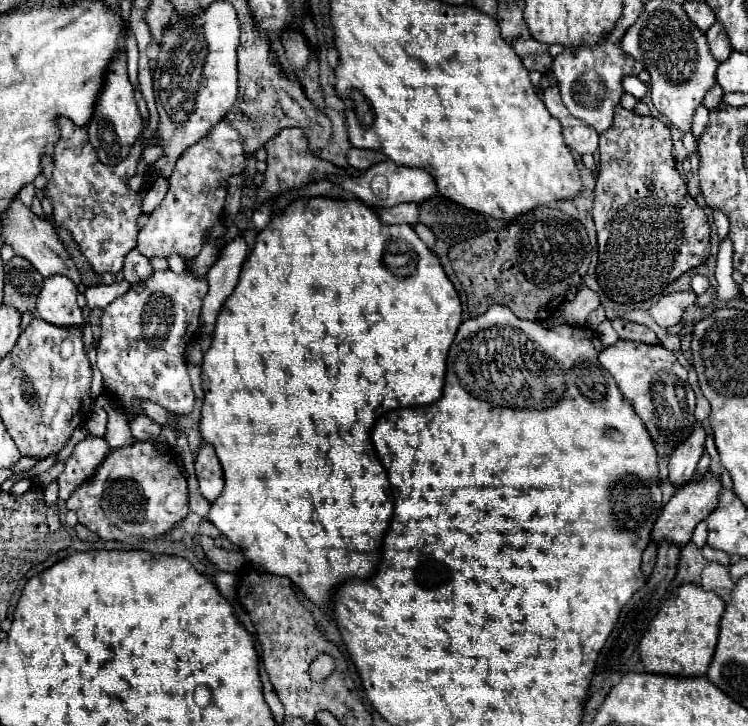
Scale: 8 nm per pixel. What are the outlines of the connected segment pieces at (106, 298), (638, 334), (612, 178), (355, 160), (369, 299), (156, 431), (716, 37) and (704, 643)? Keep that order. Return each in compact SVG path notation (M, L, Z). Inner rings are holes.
M120 281L120 283L112 283L112 285L92 285L86 289L84 297L90 309L94 307L106 307L110 305L116 297L120 297L122 293L126 293L126 289L130 287L128 281Z
M614 319L612 327L616 329L620 339L628 339L628 341L640 341L640 343L658 343L656 333L640 323L632 323L632 321L622 321L622 319Z
M620 105L614 109L614 123L612 127L600 135L600 165L598 165L598 177L596 177L596 189L594 189L594 209L592 209L592 217L596 223L596 231L598 231L598 267L596 267L596 275L598 275L598 283L604 289L604 293L618 301L618 303L636 303L636 301L646 301L652 295L656 295L660 289L664 289L668 283L676 281L682 273L686 273L692 267L702 265L708 255L710 255L710 225L706 219L704 209L688 195L686 191L686 183L682 181L682 177L676 171L676 163L672 159L672 137L670 137L670 129L656 117L640 117L634 111L622 109Z
M350 149L348 151L348 163L350 167L358 169L358 171L366 171L370 165L378 163L378 161L384 161L386 157L378 151L368 151L368 149Z
M302 197L292 201L282 213L272 215L266 229L256 237L256 243L240 269L240 281L236 289L224 301L218 313L212 345L204 353L200 365L204 389L200 435L204 443L214 447L226 481L222 495L210 507L208 519L218 527L222 535L240 547L244 557L256 569L290 577L292 583L296 583L306 593L306 597L322 609L332 605L330 593L344 579L370 577L374 565L380 559L382 537L388 529L394 505L386 469L378 461L370 441L370 429L374 427L374 421L390 409L418 407L438 401L444 385L446 355L460 323L462 303L458 291L444 273L436 253L422 243L412 225L382 225L378 213L358 199Z
M146 415L130 417L130 429L132 429L132 437L138 441L152 441L160 435L160 425L148 419Z
M714 23L708 31L706 31L706 39L708 39L708 47L710 47L710 53L714 55L714 59L718 59L720 63L728 59L730 55L730 45L726 41L726 35L722 33L722 25Z
M684 583L678 591L660 607L656 617L650 621L644 637L640 639L640 659L648 673L662 673L662 675L678 675L678 677L692 677L692 675L706 675L708 665L714 655L716 639L718 639L718 625L724 613L724 601L712 593L704 591L698 585Z

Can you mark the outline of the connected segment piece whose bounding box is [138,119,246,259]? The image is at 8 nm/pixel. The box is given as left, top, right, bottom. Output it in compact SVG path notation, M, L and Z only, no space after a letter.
M224 119L218 121L210 133L206 137L202 137L198 143L194 143L192 147L186 149L186 153L178 159L168 183L168 193L164 197L164 201L150 213L148 223L140 229L138 233L138 249L142 255L150 257L168 257L170 253L178 253L184 259L192 259L200 253L202 241L208 233L208 229L218 221L218 217L222 215L222 207L224 207L224 197L226 197L226 187L228 185L228 177L240 173L246 167L246 157L244 157L244 149L242 149L242 139L238 135L238 131L234 127L230 127Z

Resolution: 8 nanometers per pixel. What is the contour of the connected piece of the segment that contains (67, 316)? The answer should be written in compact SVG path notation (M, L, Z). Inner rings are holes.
M52 275L44 279L36 311L52 325L84 325L82 309L78 307L76 297L76 285L68 277Z

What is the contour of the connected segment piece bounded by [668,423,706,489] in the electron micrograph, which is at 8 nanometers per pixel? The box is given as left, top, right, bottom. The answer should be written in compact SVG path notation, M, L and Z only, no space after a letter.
M696 423L694 433L682 445L678 445L670 455L668 481L674 489L682 489L692 479L694 469L704 453L704 439L706 439L706 431L702 429L700 423Z

